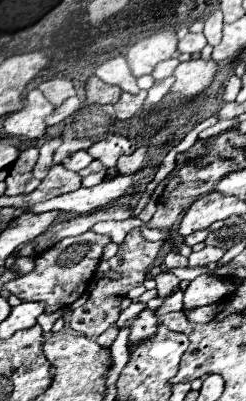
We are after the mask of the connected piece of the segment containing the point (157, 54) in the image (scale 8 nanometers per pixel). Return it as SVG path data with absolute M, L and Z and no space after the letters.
M163 29L147 35L145 39L139 39L129 51L127 51L127 63L131 67L131 73L135 77L149 75L159 61L171 59L177 51L178 39L176 30Z

